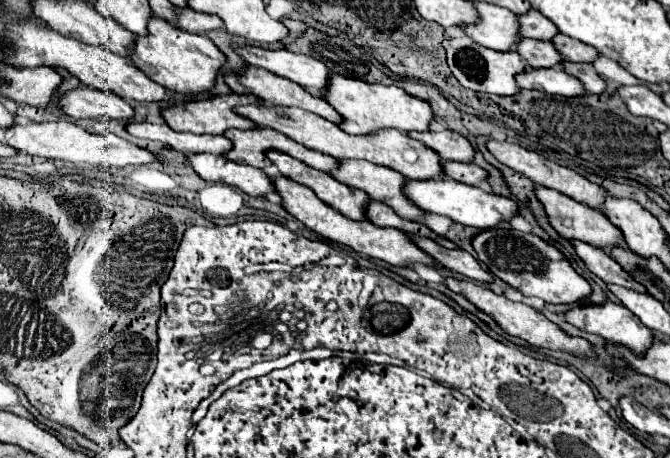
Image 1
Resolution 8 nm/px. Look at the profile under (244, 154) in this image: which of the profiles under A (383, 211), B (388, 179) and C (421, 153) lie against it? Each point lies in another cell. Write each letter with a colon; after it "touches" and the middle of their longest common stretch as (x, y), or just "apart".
A: apart
B: touches (335, 166)
C: touches (298, 141)

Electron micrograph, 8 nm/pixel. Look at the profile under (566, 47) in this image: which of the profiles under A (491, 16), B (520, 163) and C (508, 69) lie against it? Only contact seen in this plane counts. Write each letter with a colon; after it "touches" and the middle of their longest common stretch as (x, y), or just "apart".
A: apart
B: apart
C: apart

